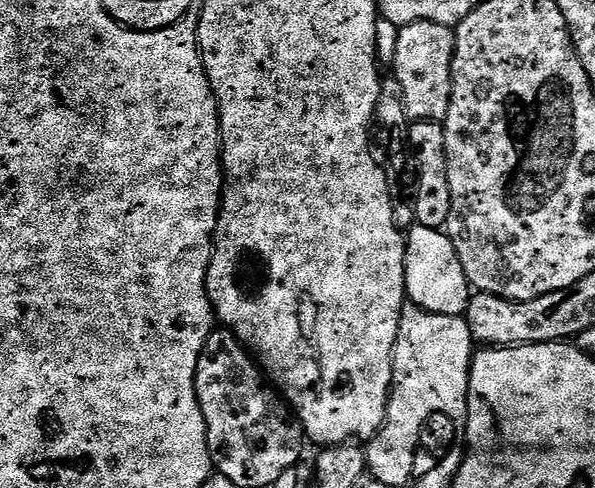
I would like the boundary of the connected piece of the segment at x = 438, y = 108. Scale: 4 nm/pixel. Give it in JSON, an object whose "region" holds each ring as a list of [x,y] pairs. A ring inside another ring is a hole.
{"region":[[[415,21],[398,30],[391,75],[403,88],[403,105],[410,120],[426,119],[439,123],[447,117],[454,53],[455,31],[452,27],[439,25],[435,21]]]}

